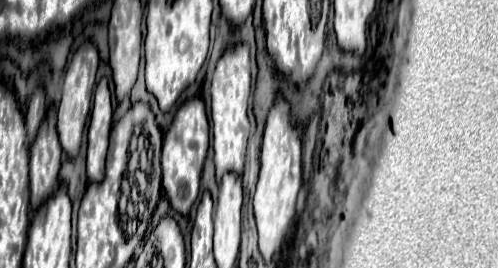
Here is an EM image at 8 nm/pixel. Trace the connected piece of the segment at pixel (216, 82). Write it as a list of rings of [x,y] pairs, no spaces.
[[[237,45],[235,49],[227,49],[223,57],[217,61],[217,69],[213,75],[211,85],[211,119],[213,119],[213,151],[215,151],[215,169],[217,169],[217,183],[221,183],[221,177],[225,173],[243,175],[245,165],[245,153],[247,153],[247,141],[249,141],[249,119],[247,119],[247,107],[249,107],[249,95],[251,95],[251,73],[249,73],[249,51],[245,45]]]

